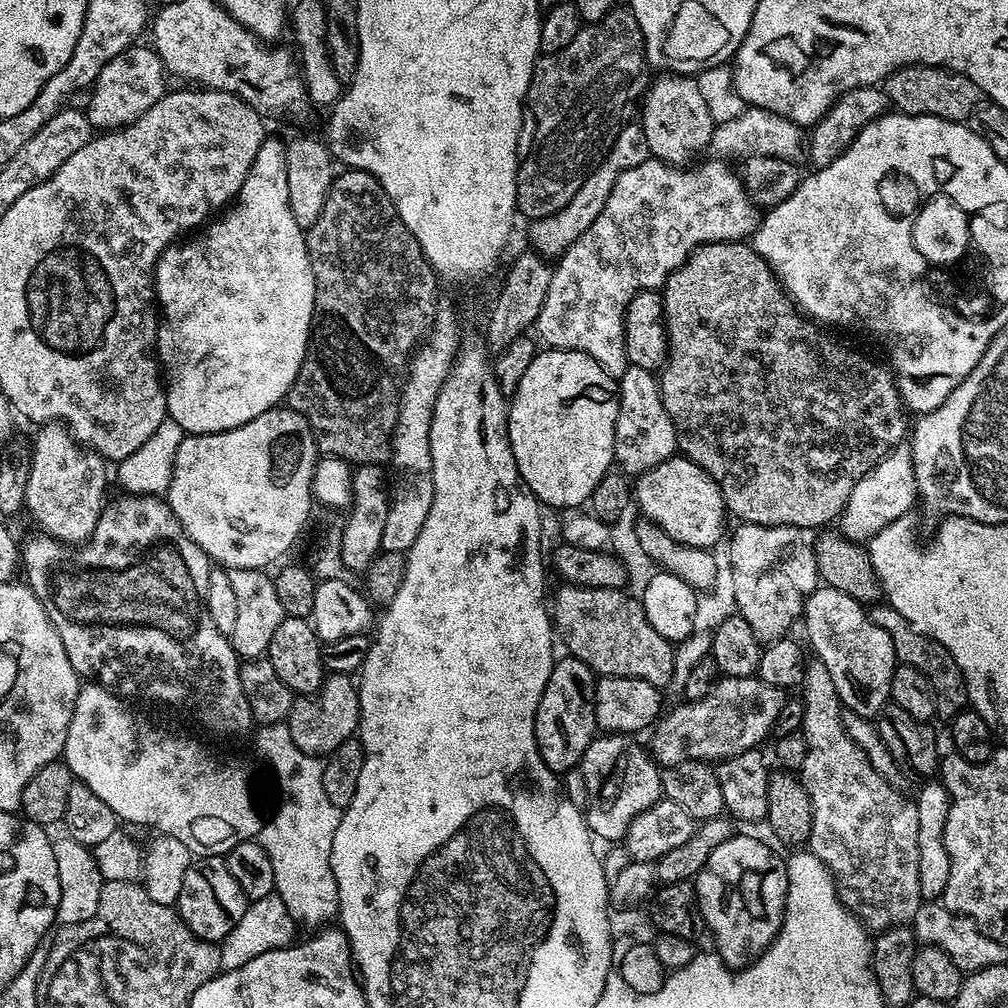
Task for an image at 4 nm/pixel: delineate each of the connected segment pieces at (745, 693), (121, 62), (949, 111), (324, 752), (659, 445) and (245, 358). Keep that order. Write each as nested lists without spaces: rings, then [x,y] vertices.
[[[724,676],[717,679],[701,700],[677,703],[669,716],[661,715],[651,733],[651,755],[657,765],[667,766],[687,760],[719,762],[751,748],[760,748],[768,732],[770,736],[775,729],[778,710],[782,710],[785,699],[785,689],[763,684],[756,676]]]
[[[151,47],[127,48],[118,58],[110,58],[106,66],[102,66],[102,74],[98,74],[96,83],[92,85],[92,97],[87,109],[88,120],[96,130],[115,130],[134,123],[154,102],[158,102],[166,94],[164,78],[166,71],[160,56]]]
[[[911,64],[891,72],[888,79],[883,81],[882,87],[888,93],[889,105],[905,116],[933,116],[943,120],[966,122],[982,100],[980,87],[970,82],[970,78],[948,68],[925,64]]]
[[[332,674],[321,684],[311,698],[296,698],[286,723],[290,734],[302,750],[311,756],[327,757],[342,742],[353,739],[360,726],[360,694],[353,677],[348,674]]]
[[[628,367],[618,377],[620,405],[614,426],[614,464],[629,478],[641,476],[646,470],[677,455],[676,431],[666,406],[662,406],[657,377],[641,368]]]
[[[272,135],[265,138],[262,146],[258,146],[258,154],[254,154],[254,162],[250,162],[246,182],[242,182],[235,203],[223,215],[216,218],[221,218],[221,220],[213,219],[211,222],[205,223],[195,235],[188,238],[193,238],[193,240],[185,239],[183,242],[169,244],[156,263],[154,287],[162,319],[159,321],[156,330],[154,352],[162,365],[162,380],[166,385],[168,397],[168,416],[174,422],[178,422],[178,426],[182,426],[185,434],[208,436],[211,432],[229,432],[232,428],[241,428],[246,422],[258,418],[258,414],[269,412],[271,408],[277,407],[287,397],[290,386],[304,361],[312,330],[316,283],[308,257],[308,241],[305,229],[300,228],[298,222],[294,222],[294,210],[290,210],[290,186],[286,182],[287,153],[288,144],[285,141],[282,142],[278,137]]]

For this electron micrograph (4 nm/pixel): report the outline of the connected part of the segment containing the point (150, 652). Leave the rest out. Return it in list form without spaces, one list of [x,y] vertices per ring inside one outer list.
[[[131,494],[121,495],[121,500],[116,500],[107,505],[104,511],[101,512],[98,518],[98,526],[94,530],[94,534],[90,539],[84,541],[83,544],[79,546],[73,546],[70,544],[63,544],[61,540],[55,540],[52,536],[46,536],[43,534],[35,534],[28,541],[23,541],[22,544],[22,572],[25,572],[28,577],[26,577],[26,583],[29,588],[31,588],[32,593],[38,598],[38,602],[42,602],[42,606],[46,610],[46,614],[50,618],[50,622],[54,626],[54,630],[58,630],[58,638],[62,638],[62,646],[66,646],[66,654],[70,658],[70,666],[74,666],[77,676],[83,678],[85,681],[91,682],[93,684],[101,684],[104,688],[107,688],[121,697],[129,698],[128,696],[149,696],[152,700],[161,700],[164,704],[173,704],[176,708],[185,708],[188,712],[193,712],[196,715],[196,720],[204,728],[209,728],[212,732],[217,732],[220,736],[240,736],[243,732],[251,733],[254,728],[254,721],[252,717],[252,712],[248,701],[246,700],[246,694],[242,690],[242,680],[239,678],[240,668],[242,661],[239,656],[237,656],[236,651],[232,648],[232,642],[229,637],[222,634],[222,630],[218,630],[218,626],[214,626],[214,618],[210,618],[210,610],[206,606],[206,586],[208,585],[208,570],[210,567],[210,561],[208,555],[203,552],[203,550],[194,543],[191,538],[184,532],[184,527],[178,522],[178,518],[172,512],[171,508],[168,507],[167,503],[163,499],[157,496],[134,496]]]

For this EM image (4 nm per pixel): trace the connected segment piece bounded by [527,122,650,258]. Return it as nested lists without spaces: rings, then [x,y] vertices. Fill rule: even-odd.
[[[629,122],[614,138],[606,159],[593,170],[590,178],[586,178],[586,182],[582,182],[582,186],[578,186],[578,194],[574,194],[574,198],[570,198],[570,202],[566,202],[562,210],[541,220],[533,220],[527,225],[529,227],[528,240],[532,243],[529,245],[545,258],[563,256],[564,251],[583,232],[590,230],[590,226],[594,226],[594,218],[602,214],[602,206],[606,206],[606,198],[610,196],[610,190],[614,188],[614,182],[618,182],[621,174],[634,166],[642,166],[642,162],[649,159],[650,153],[646,146],[646,134],[643,127],[639,123]]]

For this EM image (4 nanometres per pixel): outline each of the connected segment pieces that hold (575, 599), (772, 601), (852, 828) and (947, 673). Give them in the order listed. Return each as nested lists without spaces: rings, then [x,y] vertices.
[[[577,584],[559,585],[560,589],[550,596],[550,619],[555,635],[564,643],[564,652],[573,656],[576,660],[582,661],[587,668],[591,668],[597,677],[601,676],[625,676],[626,678],[642,678],[646,682],[650,682],[655,688],[663,689],[672,680],[672,671],[674,670],[674,644],[658,634],[650,622],[647,621],[646,614],[643,612],[641,601],[634,595],[627,596],[627,591],[617,590],[614,588],[583,588]]]
[[[743,522],[735,525],[737,528],[730,532],[732,537],[731,545],[731,565],[734,570],[734,598],[736,600],[735,611],[742,617],[746,618],[746,622],[750,624],[750,630],[754,632],[761,642],[771,642],[789,635],[788,627],[792,623],[799,621],[804,614],[804,604],[808,600],[808,596],[821,583],[820,571],[816,565],[816,554],[811,543],[804,541],[805,533],[798,528],[790,526],[762,526],[761,524],[746,524]]]
[[[812,658],[805,663],[803,688],[802,731],[808,749],[806,762],[802,762],[798,775],[812,799],[812,833],[807,847],[832,871],[840,900],[864,923],[869,933],[879,934],[887,928],[908,924],[914,914],[918,914],[918,906],[922,903],[918,886],[916,801],[909,797],[907,800],[901,789],[886,782],[886,778],[874,770],[868,755],[846,734],[840,721],[842,705],[834,690],[834,681],[820,660]]]
[[[886,602],[871,605],[870,615],[878,626],[882,626],[882,630],[886,630],[886,634],[890,634],[890,642],[894,644],[897,661],[906,666],[914,666],[914,670],[918,670],[918,674],[922,674],[922,678],[930,682],[930,690],[936,699],[936,716],[951,718],[965,711],[968,704],[968,691],[964,685],[962,672],[958,670],[958,664],[954,662],[950,652],[918,629],[911,628],[906,618],[902,618],[902,614],[895,612]]]

